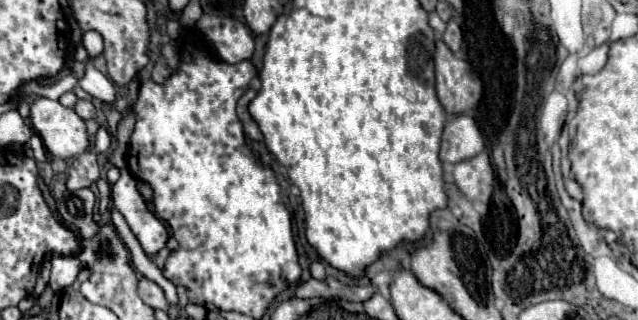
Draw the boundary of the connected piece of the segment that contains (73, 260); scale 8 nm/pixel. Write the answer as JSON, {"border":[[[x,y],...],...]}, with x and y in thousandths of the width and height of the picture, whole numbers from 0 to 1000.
{"border":[[[83,797],[80,828],[83,841],[80,841],[77,897],[83,903],[83,916],[96,916],[108,891],[114,891],[127,847],[127,822],[118,797]]]}

